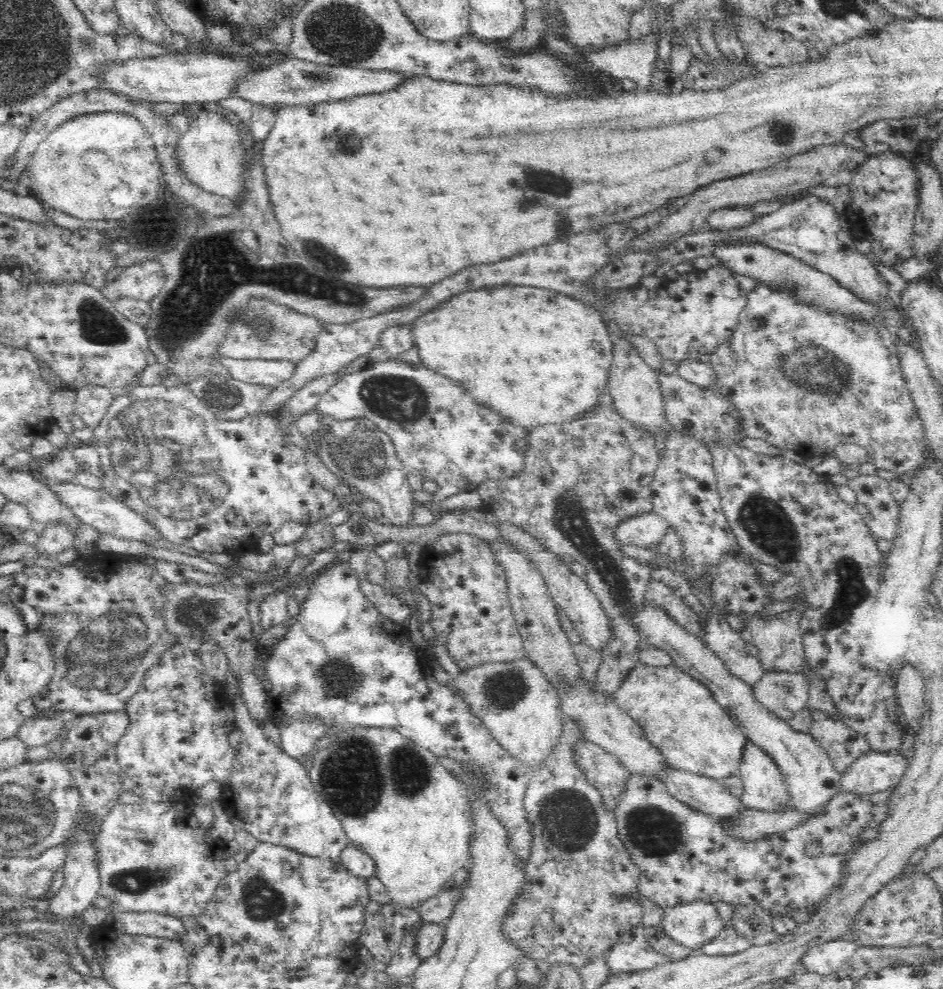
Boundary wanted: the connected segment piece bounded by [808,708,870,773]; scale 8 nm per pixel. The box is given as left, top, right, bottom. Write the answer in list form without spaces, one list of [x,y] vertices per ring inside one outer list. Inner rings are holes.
[[[810,708],[812,722],[809,734],[820,743],[820,748],[827,752],[836,770],[843,773],[852,760],[869,751],[869,741],[859,732],[844,724],[840,719],[834,720],[832,712],[820,712]]]

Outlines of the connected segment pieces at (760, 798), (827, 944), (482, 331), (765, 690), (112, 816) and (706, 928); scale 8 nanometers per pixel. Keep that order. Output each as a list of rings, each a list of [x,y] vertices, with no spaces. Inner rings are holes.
[[[747,742],[737,774],[743,783],[743,808],[762,812],[784,812],[790,796],[780,769],[764,750]]]
[[[851,937],[824,941],[808,949],[799,963],[799,969],[828,973],[837,971],[856,952],[859,944]]]
[[[496,285],[496,288],[490,287],[490,290],[482,289],[476,290],[476,292],[464,292],[460,296],[450,297],[450,300],[443,301],[444,304],[440,304],[440,306],[416,318],[412,322],[411,334],[414,344],[418,347],[421,364],[432,372],[456,380],[463,390],[471,396],[474,403],[482,404],[489,410],[496,412],[501,418],[506,418],[510,424],[515,424],[527,432],[530,432],[532,428],[536,428],[536,426],[544,426],[544,424],[566,424],[566,422],[578,420],[582,414],[586,414],[594,406],[598,406],[600,396],[606,390],[609,368],[613,357],[614,330],[612,326],[610,326],[604,314],[597,310],[595,306],[584,300],[566,295],[566,293],[549,288],[534,288],[534,286],[510,285],[506,286],[506,288],[500,288],[500,286],[502,285]],[[522,384],[526,384],[526,388],[528,388],[528,394],[526,394],[528,398],[522,398],[522,394],[520,394],[520,398],[514,398],[518,394],[518,390],[522,392]]]
[[[806,671],[800,673],[766,672],[764,676],[753,686],[753,695],[756,700],[770,712],[773,712],[782,720],[790,720],[799,710],[806,708],[808,702],[808,690],[815,681]]]
[[[127,798],[112,807],[108,816],[97,825],[97,829],[93,842],[100,881],[97,896],[118,910],[157,912],[183,921],[188,916],[197,918],[213,899],[220,880],[227,875],[224,860],[228,844],[215,834],[216,831],[211,831],[194,817],[188,803],[165,800],[146,802]]]
[[[701,900],[666,907],[661,927],[666,936],[688,949],[701,949],[718,936],[726,924],[717,913],[718,905]]]

